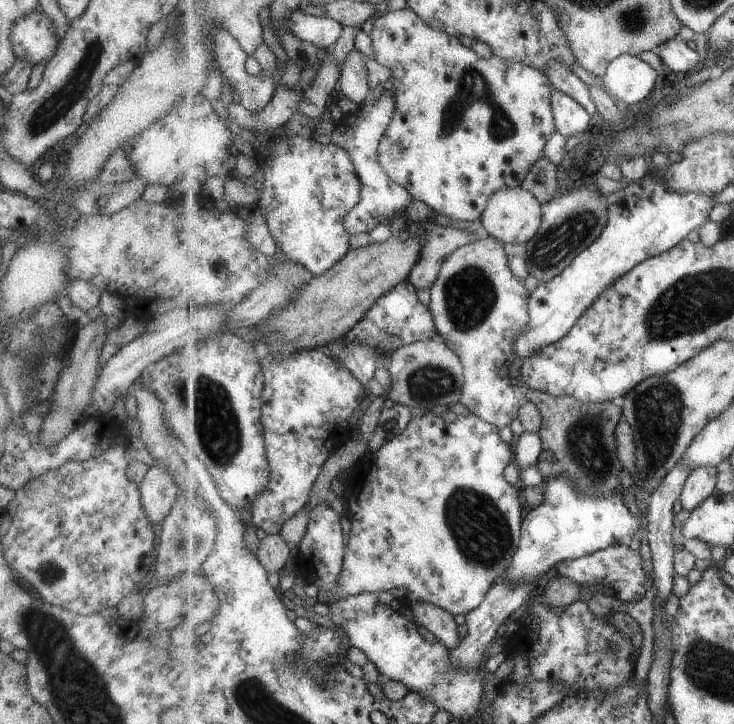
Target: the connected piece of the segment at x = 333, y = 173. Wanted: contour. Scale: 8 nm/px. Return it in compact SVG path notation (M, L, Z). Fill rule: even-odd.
M283 128L265 134L258 133L255 138L256 146L263 146L267 155L262 168L265 172L263 190L259 205L267 216L273 238L277 240L279 249L289 258L303 262L305 268L315 275L328 273L351 251L350 233L345 228L345 218L357 206L361 194L361 180L353 171L353 162L343 146L337 144L322 145L299 135L288 136Z

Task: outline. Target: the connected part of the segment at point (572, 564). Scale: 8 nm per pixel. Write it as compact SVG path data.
M624 542L583 558L561 562L555 568L558 574L575 582L575 586L581 590L579 600L583 602L588 602L592 596L600 593L623 602L635 603L654 587L654 575L645 570L645 555L650 555L645 548L639 551L632 550L627 542Z

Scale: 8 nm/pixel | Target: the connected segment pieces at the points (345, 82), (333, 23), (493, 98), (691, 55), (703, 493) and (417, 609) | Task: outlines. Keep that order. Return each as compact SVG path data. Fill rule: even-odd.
M353 50L345 62L345 68L340 72L339 89L346 98L362 107L369 99L369 74L367 62L359 50Z
M299 9L293 12L290 25L295 36L320 49L328 49L337 43L345 32L345 26L328 16L309 16Z
M410 7L399 11L387 11L377 15L373 19L373 24L374 27L372 28L370 38L372 40L374 57L378 63L393 72L391 80L394 83L393 91L395 93L395 104L397 104L391 118L391 124L389 124L379 144L379 162L381 162L381 166L385 168L388 176L391 176L398 184L409 190L414 199L421 201L439 215L461 221L473 222L473 220L481 220L495 193L505 188L522 187L523 180L527 178L531 168L539 162L539 158L545 156L545 148L547 148L549 140L553 138L553 134L557 134L557 124L555 123L552 102L555 89L551 80L541 70L533 68L533 66L527 66L523 62L507 60L507 58L501 58L497 54L493 54L489 58L483 58L472 47L467 48L463 46L457 36L447 34L445 30L437 30L437 28L429 26Z
M679 38L663 42L657 50L661 58L663 58L666 67L674 72L693 73L704 65L703 60L699 61L701 56Z
M705 466L693 470L686 481L680 498L685 511L693 511L709 499L717 486L717 466Z
M412 602L408 605L413 612L414 619L429 630L449 650L461 646L464 638L457 634L455 615L448 610L429 604L429 602Z

